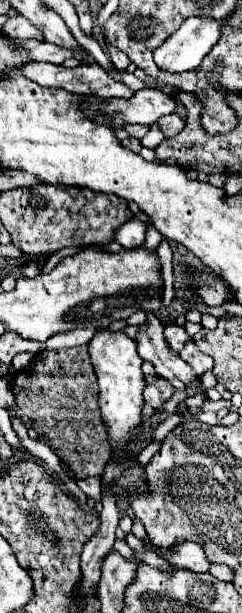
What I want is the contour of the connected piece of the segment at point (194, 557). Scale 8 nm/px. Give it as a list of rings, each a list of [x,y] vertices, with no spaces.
[[[146,538],[144,548],[156,550],[160,558],[168,560],[176,568],[188,568],[192,572],[208,572],[208,568],[210,568],[210,562],[208,562],[204,550],[196,542],[180,542],[170,548],[158,548],[150,542],[150,538]]]

